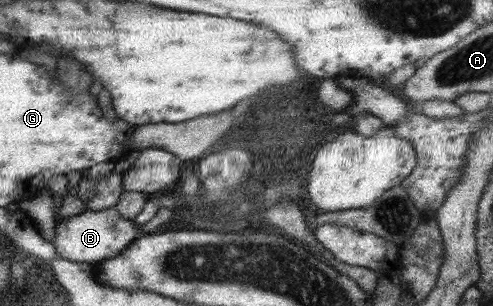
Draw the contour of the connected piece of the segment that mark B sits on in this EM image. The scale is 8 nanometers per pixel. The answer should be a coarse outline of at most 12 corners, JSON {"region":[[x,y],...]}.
{"region":[[115,207],[56,223],[55,252],[96,265],[139,236]]}

